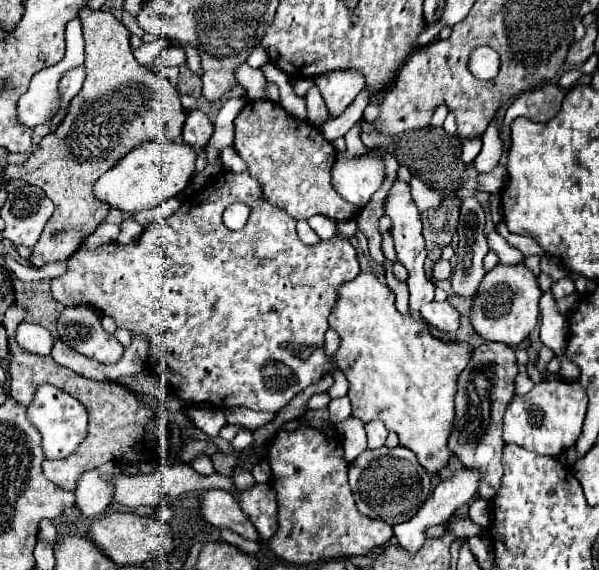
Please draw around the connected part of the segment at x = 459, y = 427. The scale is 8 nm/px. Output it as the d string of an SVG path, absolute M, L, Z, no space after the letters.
M485 342L475 348L473 360L467 364L459 378L459 390L455 396L455 426L449 438L451 452L459 458L459 462L467 468L479 468L483 472L483 482L479 484L479 496L485 500L493 500L499 490L503 478L503 440L501 440L501 424L505 416L505 408L515 396L515 376L517 362L515 352L507 344Z

